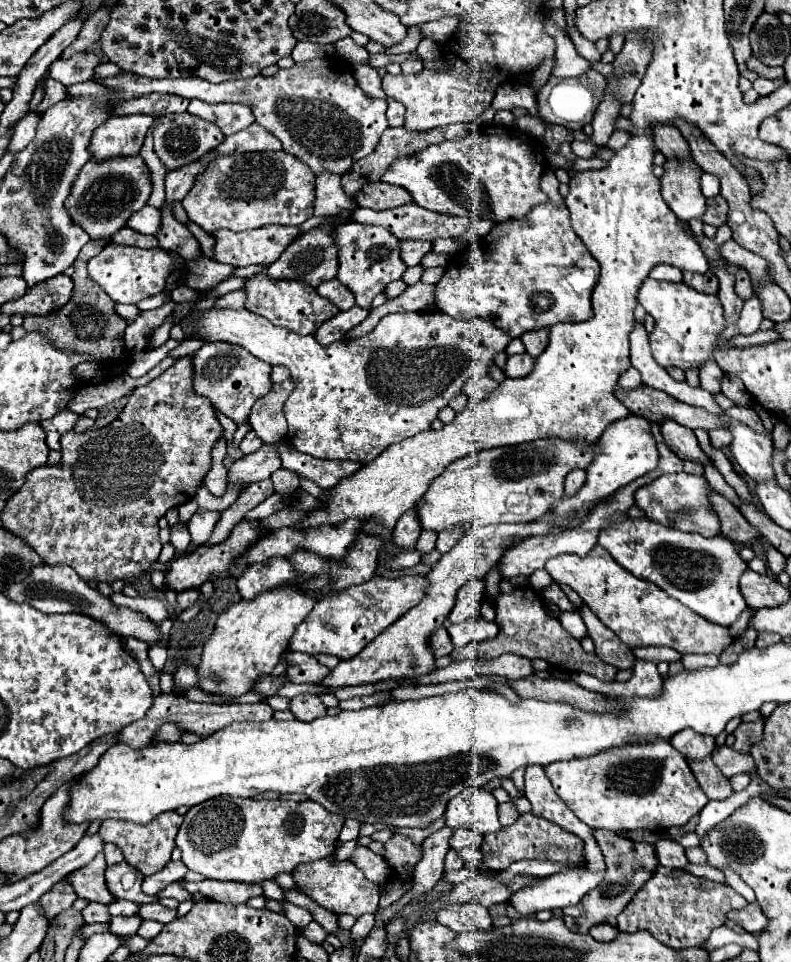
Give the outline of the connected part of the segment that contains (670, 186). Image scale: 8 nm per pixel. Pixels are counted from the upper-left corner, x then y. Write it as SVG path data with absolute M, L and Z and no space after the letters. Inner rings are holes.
M668 159L666 165L664 165L666 173L662 175L662 197L666 201L666 205L676 213L676 217L680 221L690 221L690 219L702 219L704 211L706 211L706 197L702 195L700 191L700 175L702 175L702 169L696 167L694 163L686 163L686 161L674 161L674 159Z

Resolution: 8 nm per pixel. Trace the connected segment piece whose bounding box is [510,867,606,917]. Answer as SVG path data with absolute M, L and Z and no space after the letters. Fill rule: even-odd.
M576 867L576 869L568 869L568 871L562 871L562 873L554 873L550 877L544 877L540 879L536 885L524 889L524 891L518 891L512 895L512 905L516 907L516 911L524 917L528 915L534 915L536 911L542 911L542 909L564 909L564 907L570 907L570 905L578 905L580 899L590 891L590 889L596 889L602 881L604 881L604 875L606 871L592 871L588 867Z

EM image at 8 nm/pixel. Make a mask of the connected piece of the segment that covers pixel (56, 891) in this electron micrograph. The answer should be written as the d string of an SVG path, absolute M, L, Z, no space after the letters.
M62 879L60 883L56 883L56 887L52 887L48 893L44 893L40 897L40 907L44 909L48 919L54 919L58 913L72 907L74 901L76 901L74 889L70 887L70 883L66 879Z

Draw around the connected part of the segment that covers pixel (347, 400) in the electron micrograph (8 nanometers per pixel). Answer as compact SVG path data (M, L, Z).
M208 309L194 313L198 317L196 337L206 341L228 341L244 347L254 357L284 365L294 381L294 391L284 403L288 421L288 441L302 453L318 459L350 459L370 463L388 445L430 429L438 411L462 391L472 375L486 375L498 351L504 351L512 337L484 319L458 321L444 313L392 313L380 319L372 333L360 339L340 339L328 347L316 343L314 335L298 335L284 327L272 325L268 319L250 313L248 309Z

